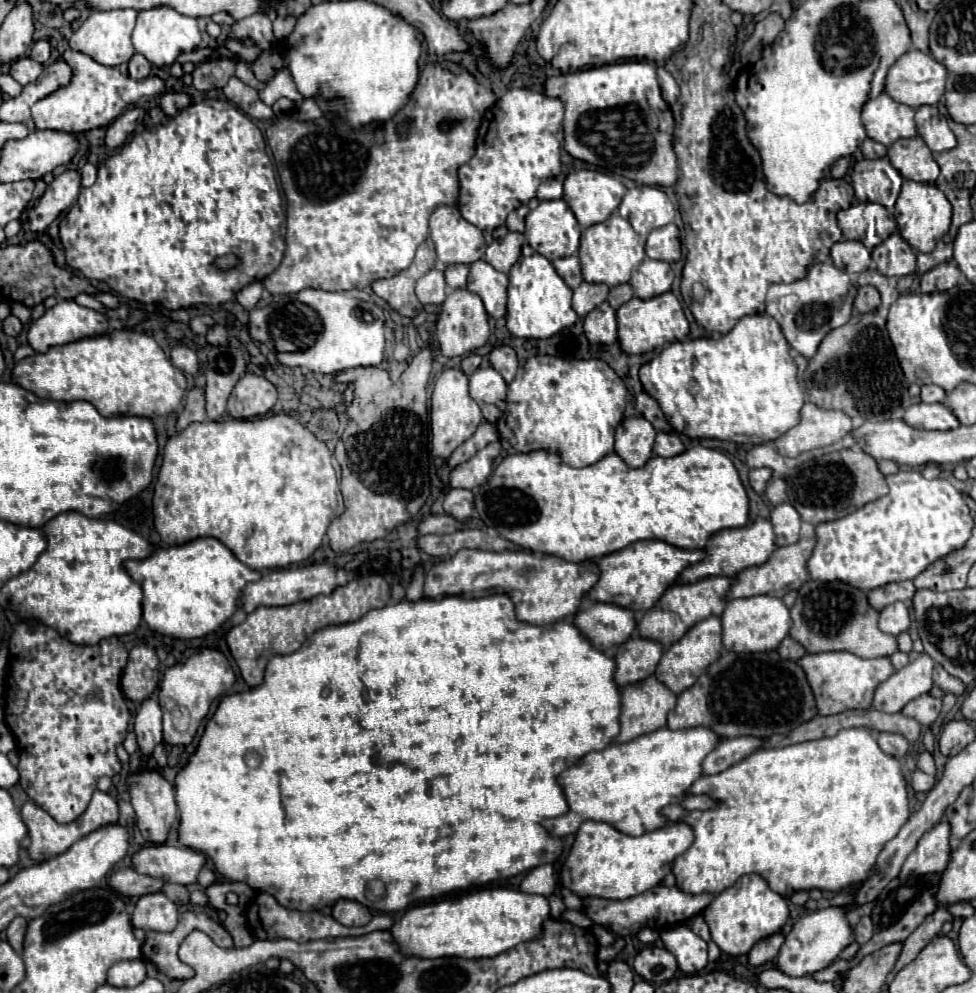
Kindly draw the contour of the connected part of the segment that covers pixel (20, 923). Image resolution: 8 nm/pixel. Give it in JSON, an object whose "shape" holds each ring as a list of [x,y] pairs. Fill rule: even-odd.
{"shape":[[[15,917],[9,927],[7,927],[7,941],[11,943],[11,947],[21,953],[23,951],[23,939],[25,939],[25,931],[27,931],[27,919],[23,917]]]}

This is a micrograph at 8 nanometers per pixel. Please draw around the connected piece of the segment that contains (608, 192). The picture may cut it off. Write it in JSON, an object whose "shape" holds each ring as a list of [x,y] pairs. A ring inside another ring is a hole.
{"shape":[[[591,169],[575,171],[563,183],[563,199],[583,229],[603,223],[619,207],[625,191],[621,181]]]}

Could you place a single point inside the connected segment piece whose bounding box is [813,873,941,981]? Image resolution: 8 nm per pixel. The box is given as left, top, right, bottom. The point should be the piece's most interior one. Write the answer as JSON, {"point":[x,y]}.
{"point":[902,905]}

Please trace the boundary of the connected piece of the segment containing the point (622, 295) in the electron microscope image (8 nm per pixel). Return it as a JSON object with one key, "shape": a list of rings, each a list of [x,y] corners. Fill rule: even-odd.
{"shape":[[[623,283],[623,285],[617,285],[617,287],[613,287],[611,291],[609,291],[609,305],[613,307],[613,309],[619,309],[623,303],[627,303],[629,299],[633,297],[633,289],[627,285],[627,283]]]}

